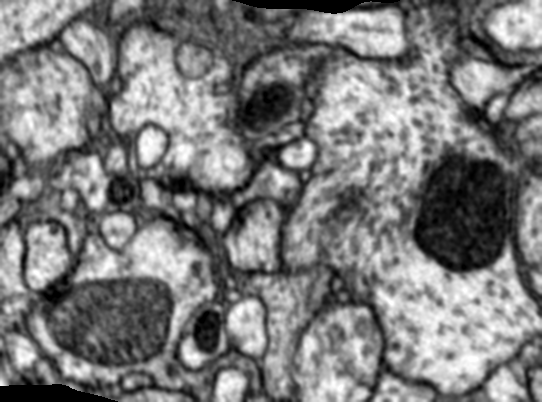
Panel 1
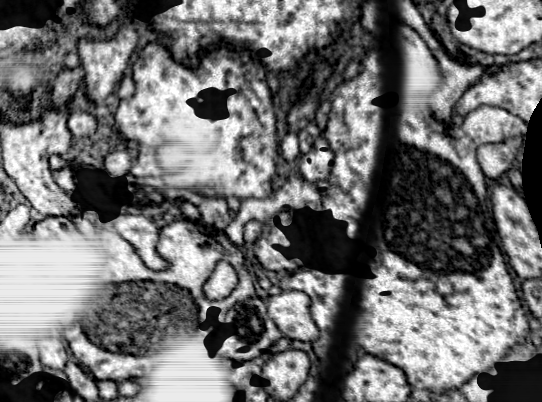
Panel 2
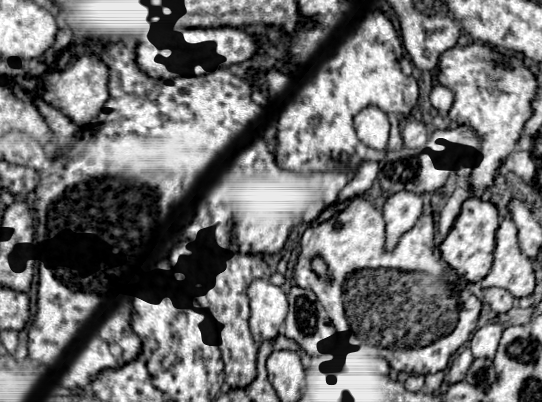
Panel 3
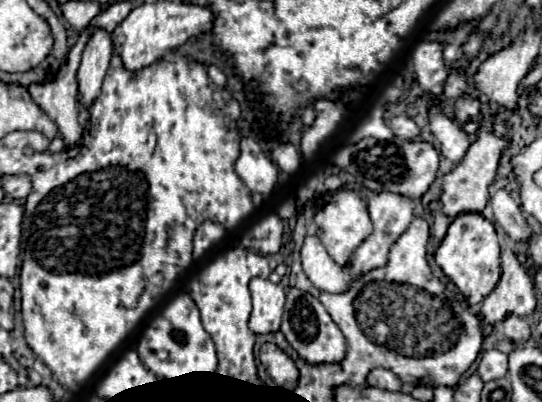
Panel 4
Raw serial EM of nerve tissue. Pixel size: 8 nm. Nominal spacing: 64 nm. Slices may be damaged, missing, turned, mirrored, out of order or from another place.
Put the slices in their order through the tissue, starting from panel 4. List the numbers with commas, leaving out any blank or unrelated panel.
4, 2, 3, 1

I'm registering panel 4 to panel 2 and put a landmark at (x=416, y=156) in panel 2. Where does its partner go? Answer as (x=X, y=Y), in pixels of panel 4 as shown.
(x=100, y=179)

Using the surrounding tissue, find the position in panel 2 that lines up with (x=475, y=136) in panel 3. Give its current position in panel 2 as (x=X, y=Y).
(x=47, y=167)

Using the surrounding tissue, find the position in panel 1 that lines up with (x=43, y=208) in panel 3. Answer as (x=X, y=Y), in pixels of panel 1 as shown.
(x=515, y=181)

